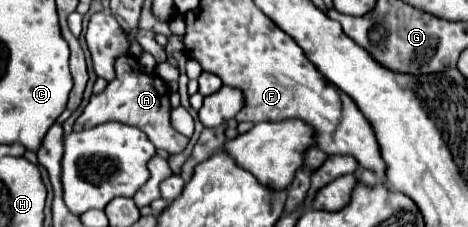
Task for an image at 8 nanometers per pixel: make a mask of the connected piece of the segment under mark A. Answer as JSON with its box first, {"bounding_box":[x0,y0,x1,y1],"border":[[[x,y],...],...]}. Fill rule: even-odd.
{"bounding_box":[73,53,189,153],"border":[[[131,53],[117,57],[115,73],[117,77],[99,95],[91,95],[87,107],[75,121],[73,131],[85,131],[107,121],[119,121],[119,123],[141,129],[157,149],[165,149],[167,153],[181,153],[187,147],[189,139],[171,127],[171,121],[169,121],[171,103],[169,103],[167,83],[161,77],[143,73],[139,69],[137,57],[133,57]]]}

